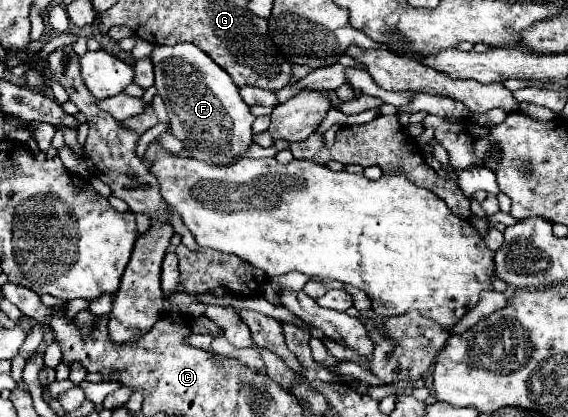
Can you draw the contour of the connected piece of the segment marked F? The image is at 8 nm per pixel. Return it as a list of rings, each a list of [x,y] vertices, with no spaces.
[[[179,43],[175,47],[155,47],[151,53],[151,61],[155,67],[157,95],[163,99],[171,119],[169,131],[183,143],[183,151],[187,151],[189,157],[211,165],[231,165],[249,151],[253,143],[251,123],[255,121],[255,117],[251,115],[249,105],[241,99],[239,87],[231,81],[229,73],[225,73],[207,53],[203,53],[193,43]]]

